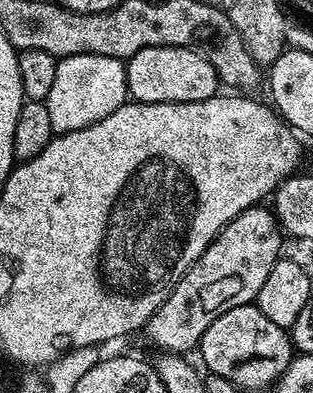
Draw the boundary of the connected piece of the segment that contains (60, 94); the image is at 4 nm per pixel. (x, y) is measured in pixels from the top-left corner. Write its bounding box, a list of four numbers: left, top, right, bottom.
[46,55,128,133]

